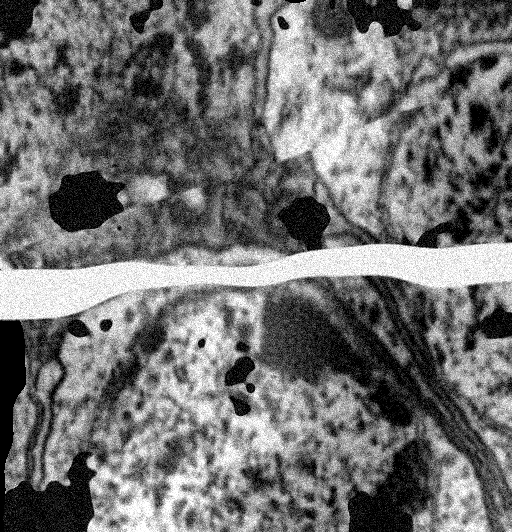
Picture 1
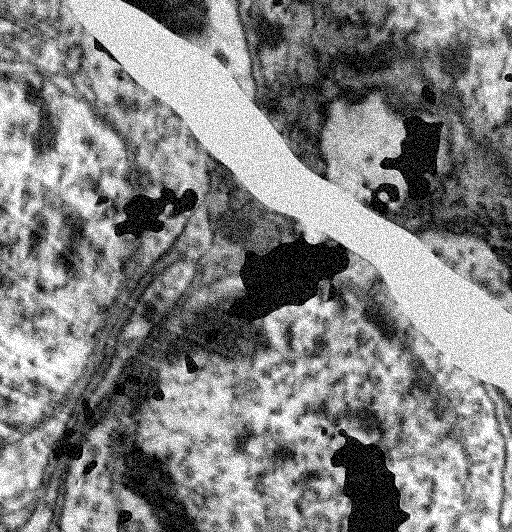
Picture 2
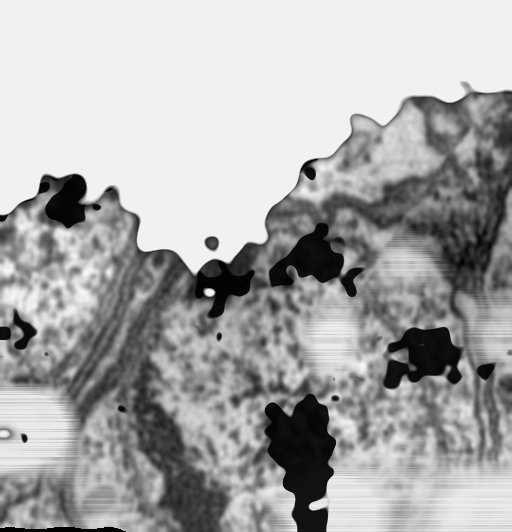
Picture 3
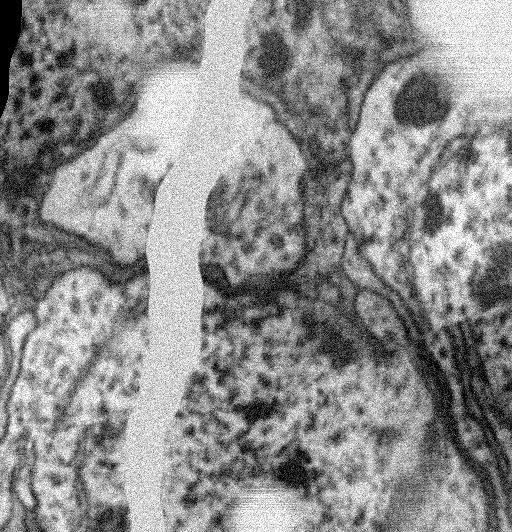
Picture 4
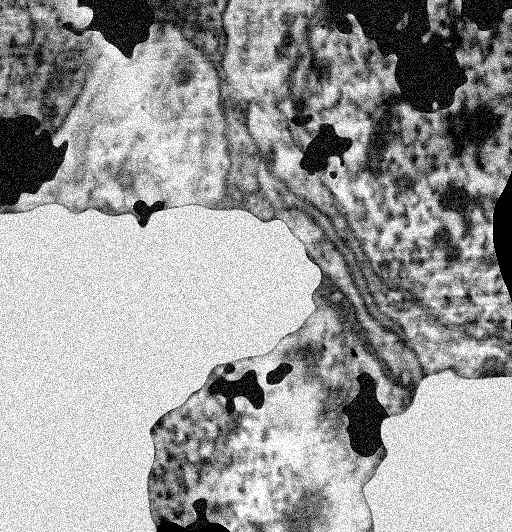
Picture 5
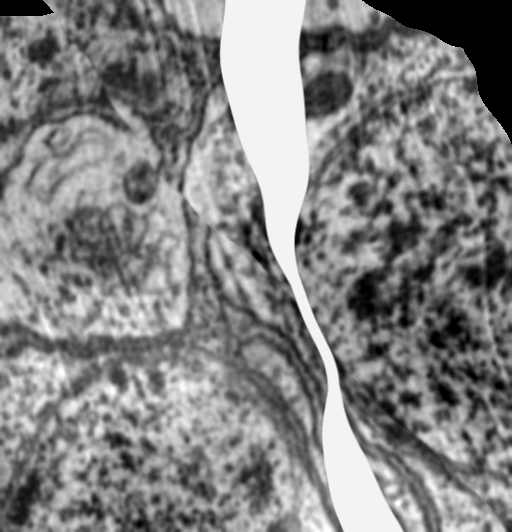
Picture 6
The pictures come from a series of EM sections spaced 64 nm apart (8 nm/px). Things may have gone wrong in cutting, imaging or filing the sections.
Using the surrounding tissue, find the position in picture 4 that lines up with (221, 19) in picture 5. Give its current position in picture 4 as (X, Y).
(346, 147)

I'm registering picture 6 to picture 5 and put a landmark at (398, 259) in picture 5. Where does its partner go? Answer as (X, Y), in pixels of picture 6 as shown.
(386, 394)

